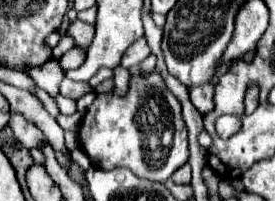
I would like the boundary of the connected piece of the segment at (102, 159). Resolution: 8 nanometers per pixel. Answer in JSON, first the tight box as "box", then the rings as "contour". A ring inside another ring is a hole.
{"box":[80,71,188,183],"contour":[[[132,71],[130,77],[130,91],[126,97],[116,97],[112,93],[96,95],[94,103],[86,111],[82,123],[80,123],[80,147],[90,155],[92,163],[102,169],[114,169],[114,167],[128,167],[134,175],[150,181],[164,183],[176,169],[180,169],[188,161],[188,129],[182,121],[180,103],[178,99],[166,89],[162,77],[152,71],[148,75],[138,75],[138,71]]]}

